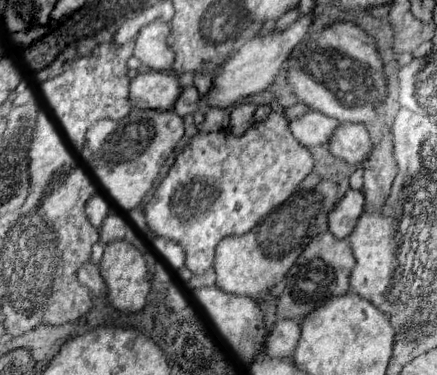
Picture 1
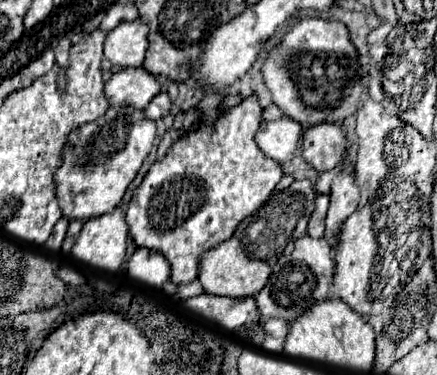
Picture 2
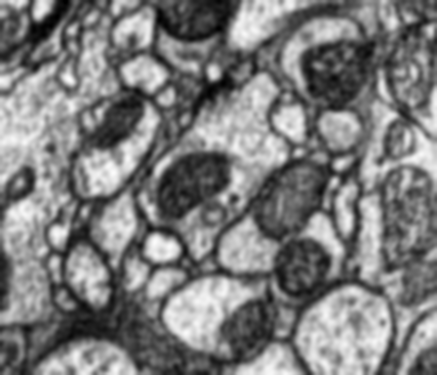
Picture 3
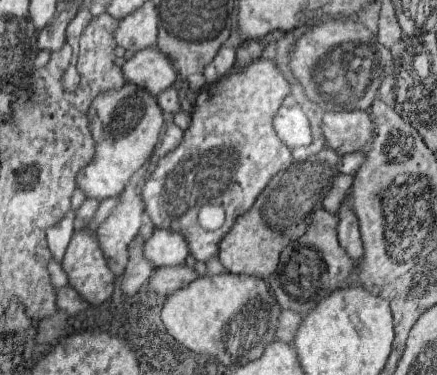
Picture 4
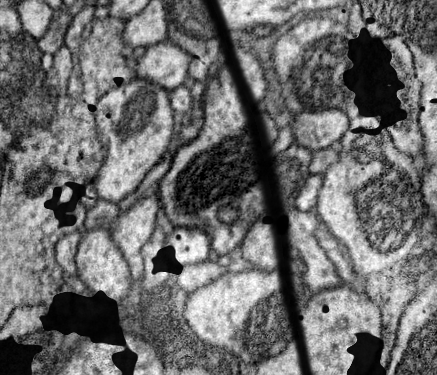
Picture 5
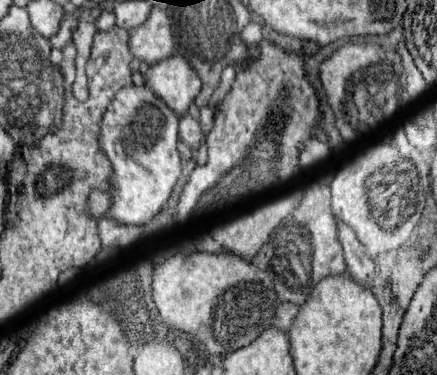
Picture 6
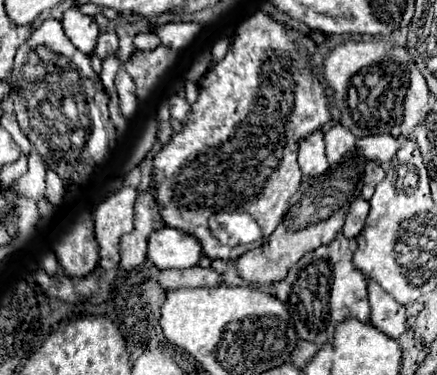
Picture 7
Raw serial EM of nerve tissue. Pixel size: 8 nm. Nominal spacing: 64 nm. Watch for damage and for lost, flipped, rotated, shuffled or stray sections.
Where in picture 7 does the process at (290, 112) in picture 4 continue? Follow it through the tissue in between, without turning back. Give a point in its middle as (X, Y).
(313, 161)

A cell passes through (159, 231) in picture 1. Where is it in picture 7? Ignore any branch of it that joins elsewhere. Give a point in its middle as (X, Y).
(243, 163)

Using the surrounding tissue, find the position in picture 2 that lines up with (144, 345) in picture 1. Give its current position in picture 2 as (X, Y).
(123, 331)

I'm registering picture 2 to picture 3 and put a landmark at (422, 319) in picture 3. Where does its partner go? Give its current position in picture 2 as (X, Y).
(407, 355)

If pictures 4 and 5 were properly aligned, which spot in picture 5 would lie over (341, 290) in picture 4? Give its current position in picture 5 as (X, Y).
(324, 286)

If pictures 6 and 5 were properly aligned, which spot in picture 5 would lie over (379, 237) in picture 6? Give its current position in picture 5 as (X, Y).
(378, 256)

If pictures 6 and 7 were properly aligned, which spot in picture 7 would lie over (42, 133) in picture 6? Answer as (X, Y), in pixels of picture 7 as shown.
(89, 158)

